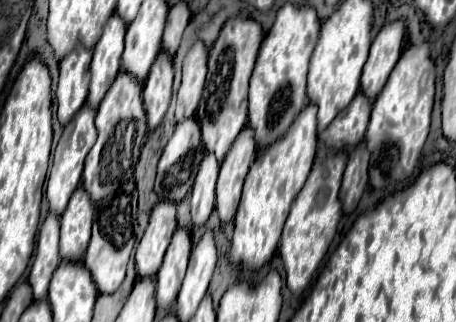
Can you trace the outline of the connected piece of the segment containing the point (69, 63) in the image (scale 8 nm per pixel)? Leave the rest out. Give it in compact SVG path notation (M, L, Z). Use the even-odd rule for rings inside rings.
M77 45L61 63L61 75L57 83L57 119L65 127L77 111L83 107L89 87L89 65L91 65L91 51L83 45Z

